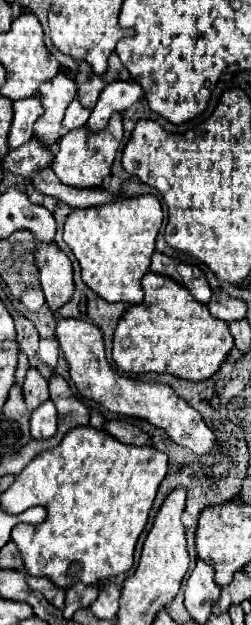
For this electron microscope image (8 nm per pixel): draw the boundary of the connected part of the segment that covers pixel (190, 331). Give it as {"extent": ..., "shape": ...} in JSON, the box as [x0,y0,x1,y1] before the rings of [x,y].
{"extent":[112,272,234,382],"shape":[[[146,272],[142,288],[146,288],[142,304],[130,306],[114,332],[112,358],[118,368],[130,374],[168,372],[194,382],[216,374],[234,346],[228,324],[210,316],[206,304],[194,300],[182,284],[168,276]]]}

